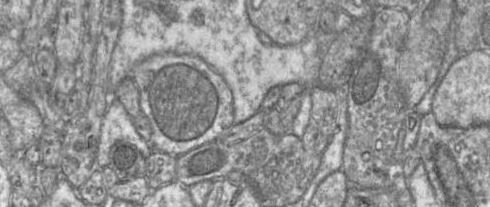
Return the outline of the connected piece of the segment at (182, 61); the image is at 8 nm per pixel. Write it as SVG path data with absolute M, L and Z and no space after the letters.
M162 53L138 63L131 78L140 93L140 108L152 128L152 151L175 157L210 143L234 125L232 91L224 78L195 55Z

